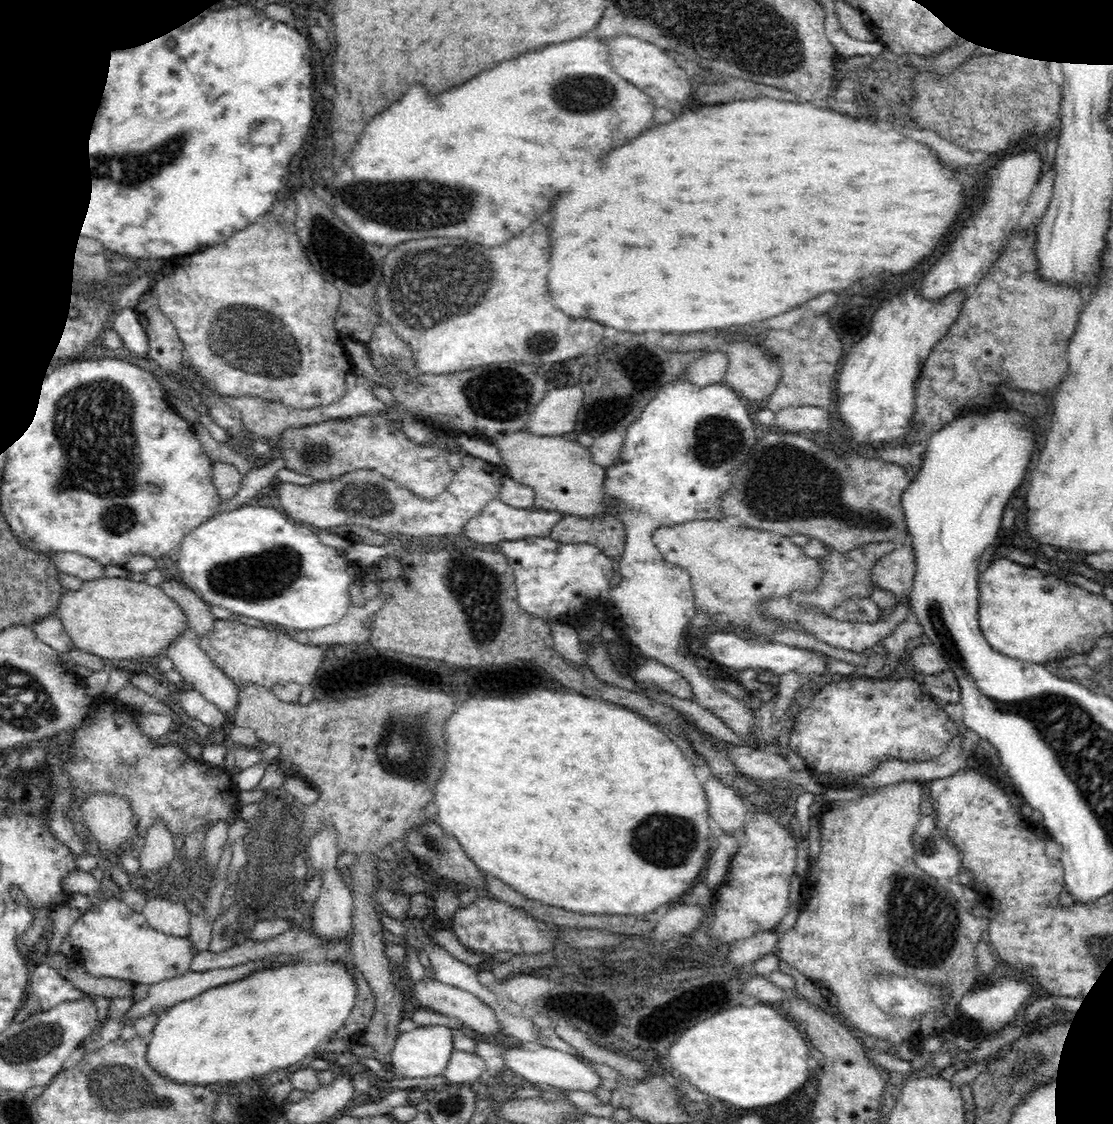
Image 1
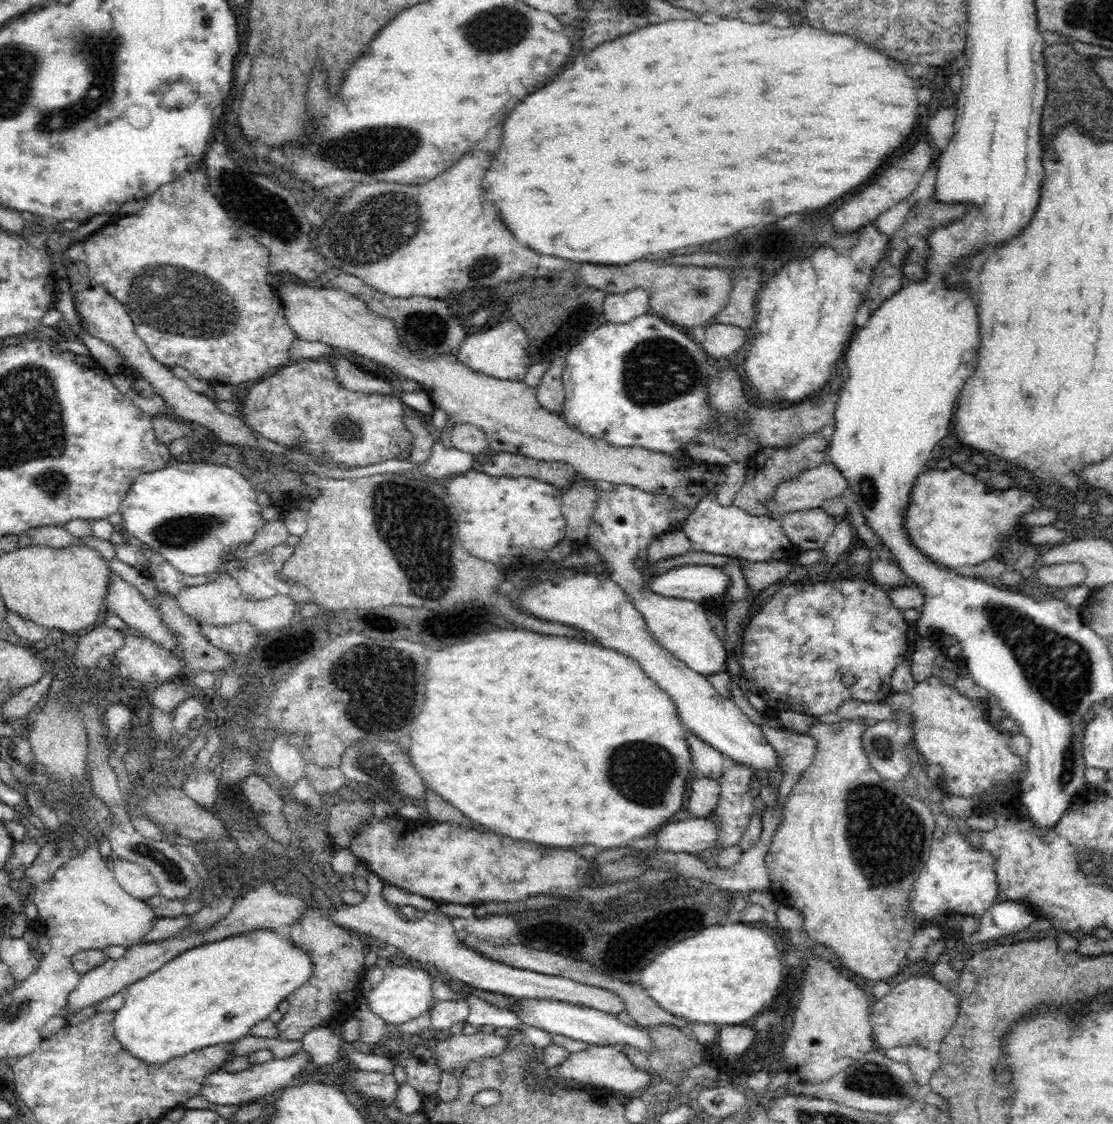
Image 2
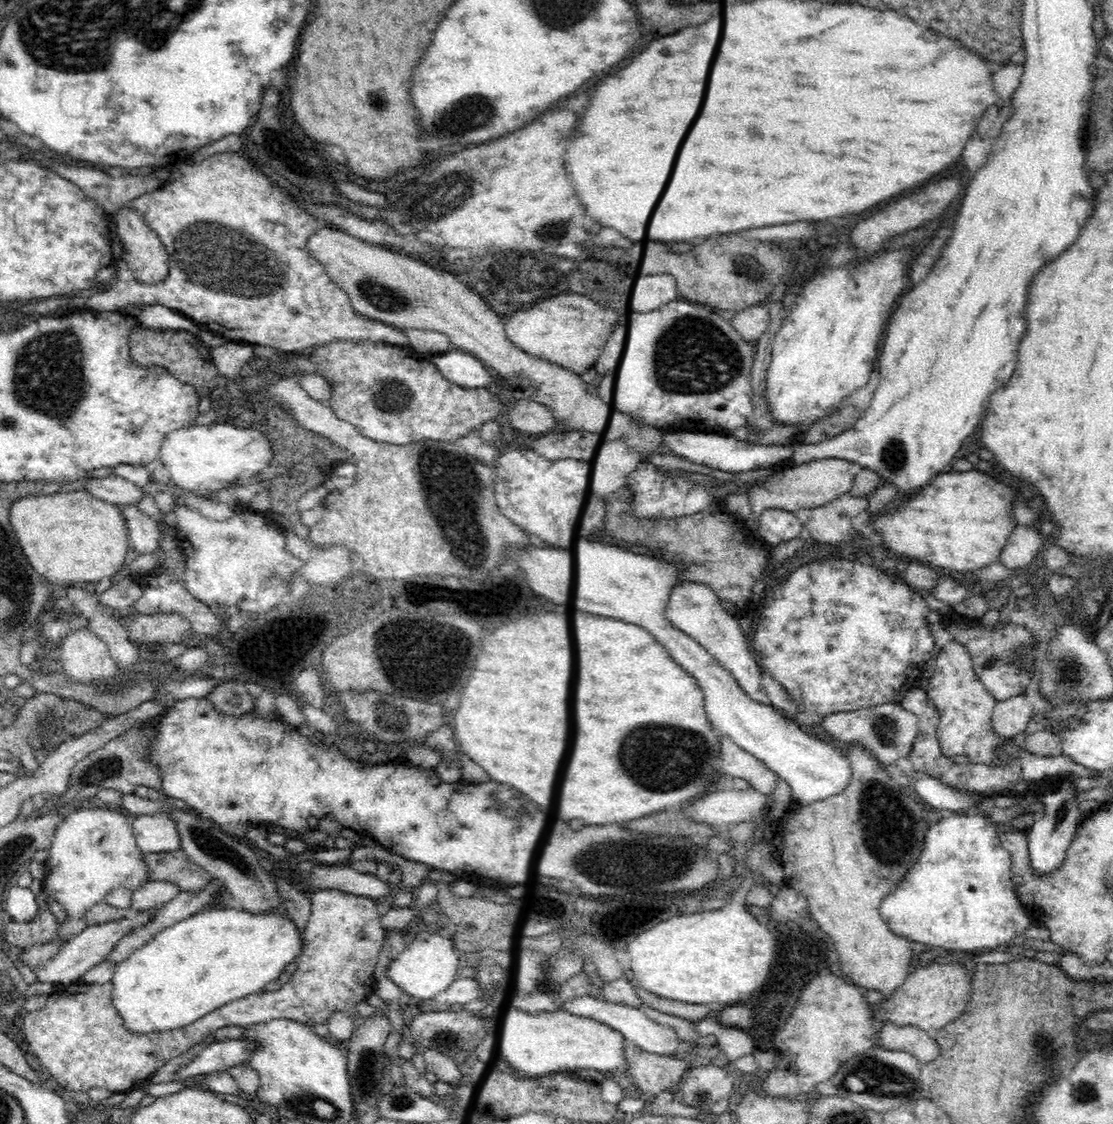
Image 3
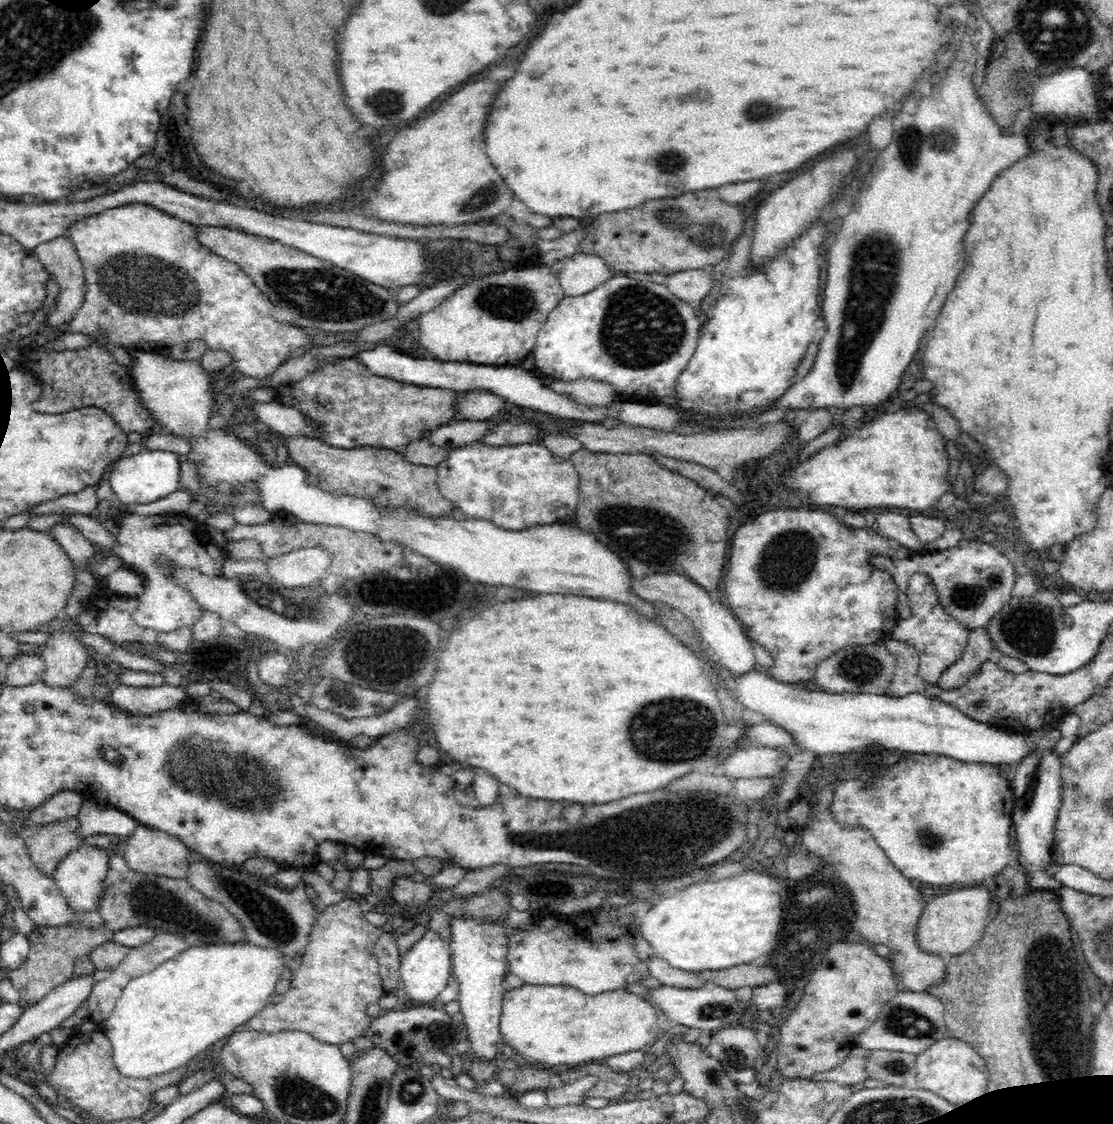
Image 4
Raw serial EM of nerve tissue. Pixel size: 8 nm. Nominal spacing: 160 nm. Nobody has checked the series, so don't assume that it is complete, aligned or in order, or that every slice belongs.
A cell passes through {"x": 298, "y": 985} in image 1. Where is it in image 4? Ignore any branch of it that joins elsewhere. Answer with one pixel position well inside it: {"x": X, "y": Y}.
{"x": 165, "y": 1017}

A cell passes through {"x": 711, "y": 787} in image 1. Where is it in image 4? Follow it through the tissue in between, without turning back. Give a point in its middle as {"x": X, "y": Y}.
{"x": 763, "y": 734}

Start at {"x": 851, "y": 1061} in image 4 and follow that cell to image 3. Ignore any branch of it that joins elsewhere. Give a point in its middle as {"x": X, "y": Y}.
{"x": 763, "y": 1119}

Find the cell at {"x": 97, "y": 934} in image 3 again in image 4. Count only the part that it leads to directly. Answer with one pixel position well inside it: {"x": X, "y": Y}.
{"x": 58, "y": 1005}

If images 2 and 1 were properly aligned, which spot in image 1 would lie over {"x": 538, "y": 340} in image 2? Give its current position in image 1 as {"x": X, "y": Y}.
{"x": 607, "y": 407}

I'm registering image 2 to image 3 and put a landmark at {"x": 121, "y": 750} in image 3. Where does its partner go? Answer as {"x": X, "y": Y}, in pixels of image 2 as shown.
{"x": 102, "y": 798}

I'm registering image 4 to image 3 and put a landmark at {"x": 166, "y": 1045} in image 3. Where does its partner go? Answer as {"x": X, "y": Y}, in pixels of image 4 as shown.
{"x": 177, "y": 1071}

